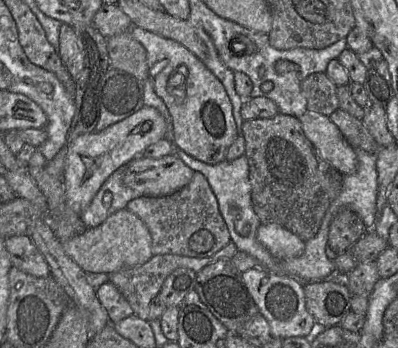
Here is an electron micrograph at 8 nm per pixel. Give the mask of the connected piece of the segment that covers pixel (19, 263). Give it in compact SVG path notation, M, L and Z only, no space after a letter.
M28 235L7 238L5 247L10 256L12 266L34 277L40 278L51 275L45 257Z

